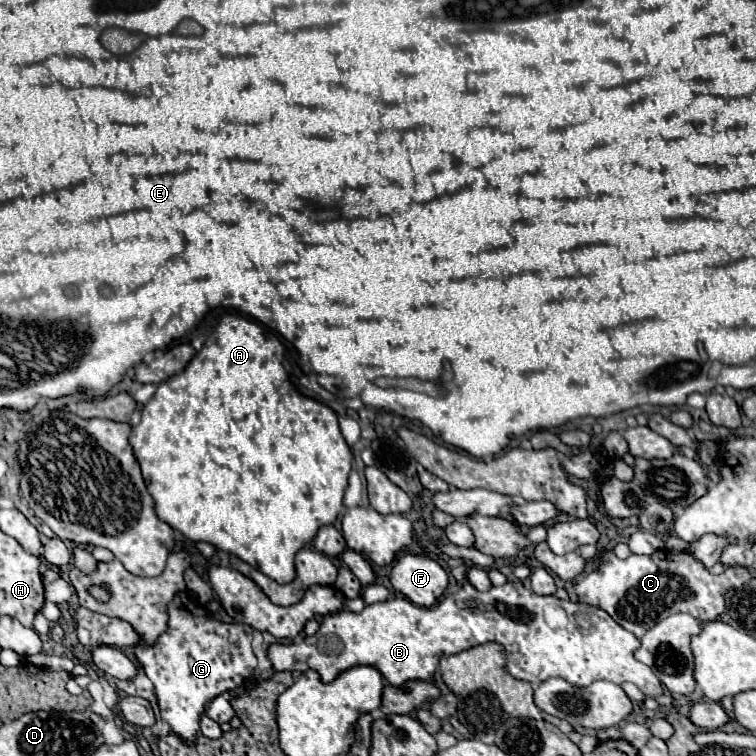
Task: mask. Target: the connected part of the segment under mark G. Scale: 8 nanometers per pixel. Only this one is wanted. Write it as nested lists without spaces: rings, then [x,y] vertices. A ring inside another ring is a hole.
[[[185,590],[177,592],[177,596],[181,606],[169,612],[167,630],[159,636],[157,646],[137,646],[135,656],[155,686],[161,718],[187,744],[193,744],[199,730],[199,716],[207,702],[241,686],[257,668],[257,656],[251,648],[251,628],[211,618],[207,610]]]

